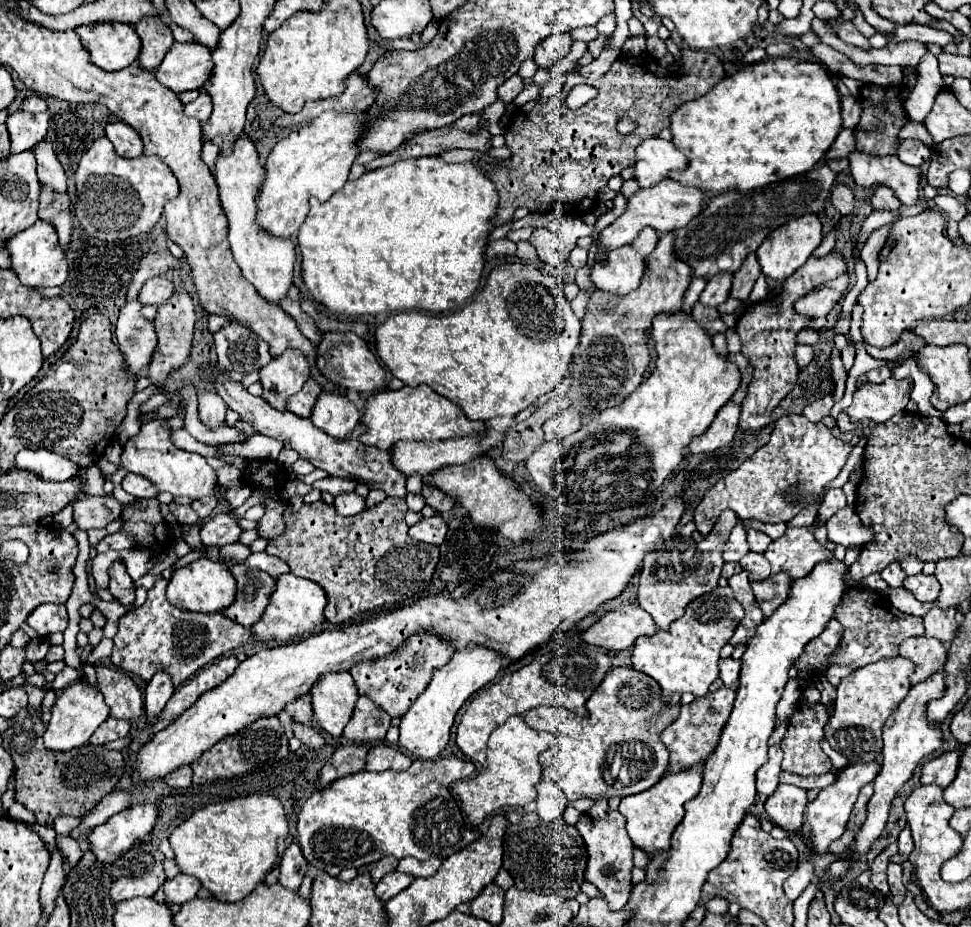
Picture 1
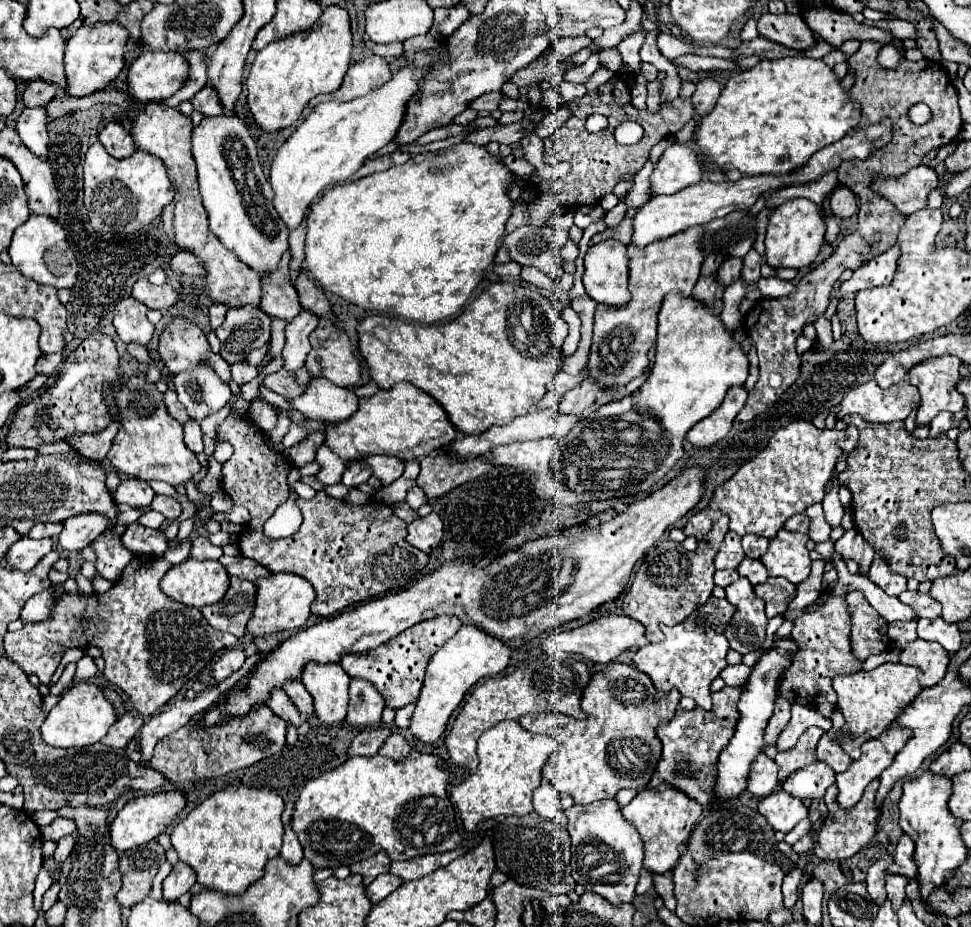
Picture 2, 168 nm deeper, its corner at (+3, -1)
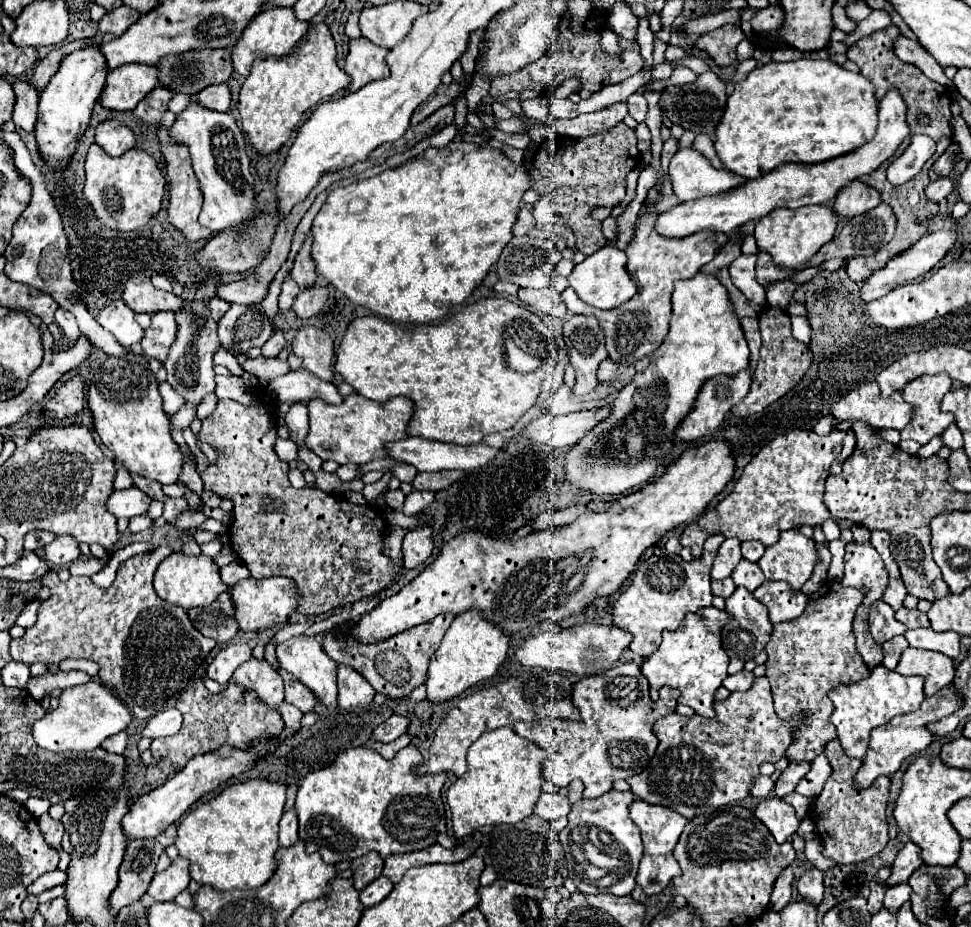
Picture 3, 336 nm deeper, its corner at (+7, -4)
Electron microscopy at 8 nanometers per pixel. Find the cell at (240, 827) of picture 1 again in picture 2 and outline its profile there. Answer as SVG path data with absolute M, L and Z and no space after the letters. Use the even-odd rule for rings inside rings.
M232 785L216 791L192 809L188 817L172 829L170 841L180 855L180 861L196 871L198 883L228 895L242 895L264 875L268 859L280 853L284 833L280 821L282 811L284 799L280 799L280 795L268 789Z

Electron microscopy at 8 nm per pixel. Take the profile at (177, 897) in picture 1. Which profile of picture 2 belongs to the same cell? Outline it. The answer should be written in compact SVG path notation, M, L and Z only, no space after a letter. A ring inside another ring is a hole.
M178 861L172 869L172 873L162 881L162 891L166 901L176 901L180 895L190 891L190 887L196 883L196 873L186 863Z

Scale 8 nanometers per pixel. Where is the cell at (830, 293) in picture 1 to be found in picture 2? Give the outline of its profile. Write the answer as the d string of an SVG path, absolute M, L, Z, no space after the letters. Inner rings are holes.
M894 245L892 249L884 251L876 259L868 261L864 267L860 267L860 269L854 271L852 279L846 281L840 287L840 291L838 291L836 297L850 295L850 293L858 293L858 291L868 289L868 287L882 287L882 285L892 283L894 273L896 273L898 257L900 257L900 245Z

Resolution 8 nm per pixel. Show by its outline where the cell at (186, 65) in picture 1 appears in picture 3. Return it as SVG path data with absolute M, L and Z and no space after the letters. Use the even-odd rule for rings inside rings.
M124 64L108 72L102 106L110 110L134 110L138 102L160 86L156 66Z

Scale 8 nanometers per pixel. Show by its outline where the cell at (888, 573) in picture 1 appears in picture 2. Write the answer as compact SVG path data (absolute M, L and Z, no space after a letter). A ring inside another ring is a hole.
M876 553L874 555L874 561L870 565L870 571L868 571L868 577L872 583L876 583L886 595L892 595L892 597L898 597L904 589L906 589L906 577L902 575L896 575L888 563L886 563L886 555L884 553Z

